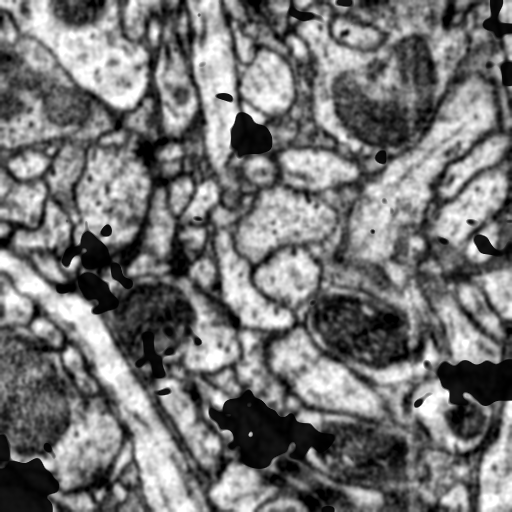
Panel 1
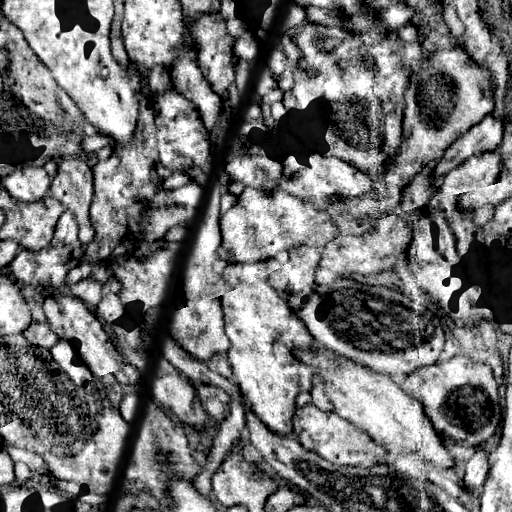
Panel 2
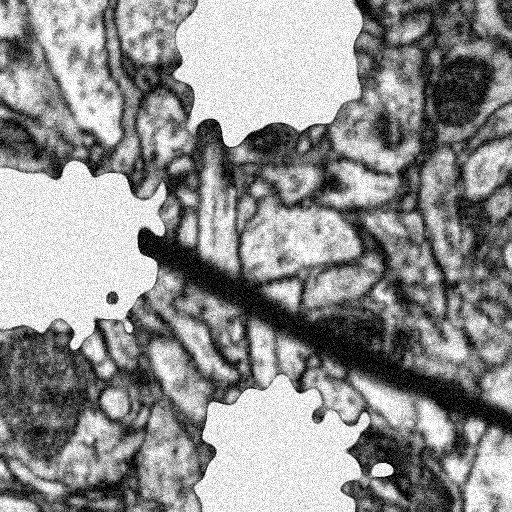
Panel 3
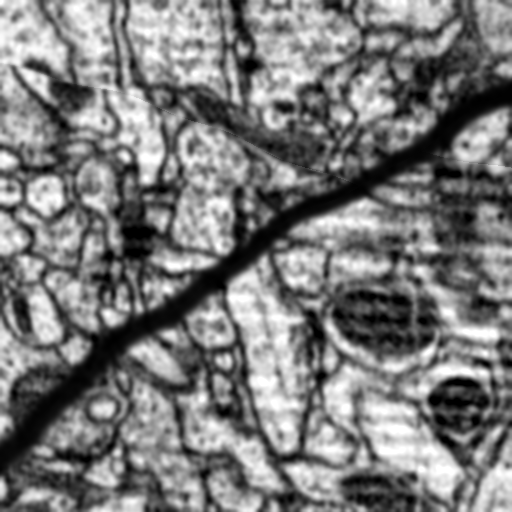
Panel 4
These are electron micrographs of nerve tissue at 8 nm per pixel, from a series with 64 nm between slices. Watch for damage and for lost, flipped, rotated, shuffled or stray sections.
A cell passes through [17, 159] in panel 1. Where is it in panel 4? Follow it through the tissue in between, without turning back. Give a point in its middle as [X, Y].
[45, 196]

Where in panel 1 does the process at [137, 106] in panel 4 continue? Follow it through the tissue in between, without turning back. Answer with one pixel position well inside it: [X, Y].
[74, 9]

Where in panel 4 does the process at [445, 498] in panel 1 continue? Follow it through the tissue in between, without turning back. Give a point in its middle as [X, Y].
[485, 449]

